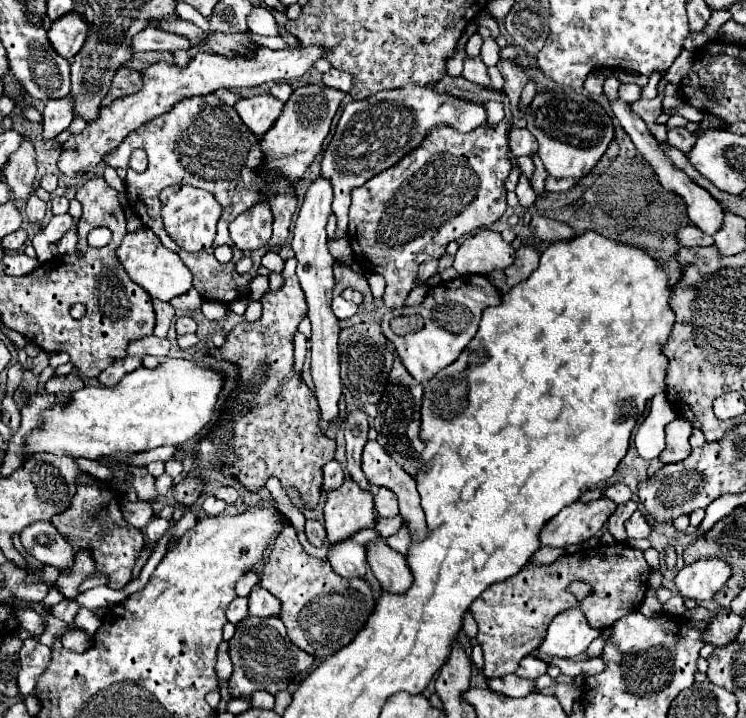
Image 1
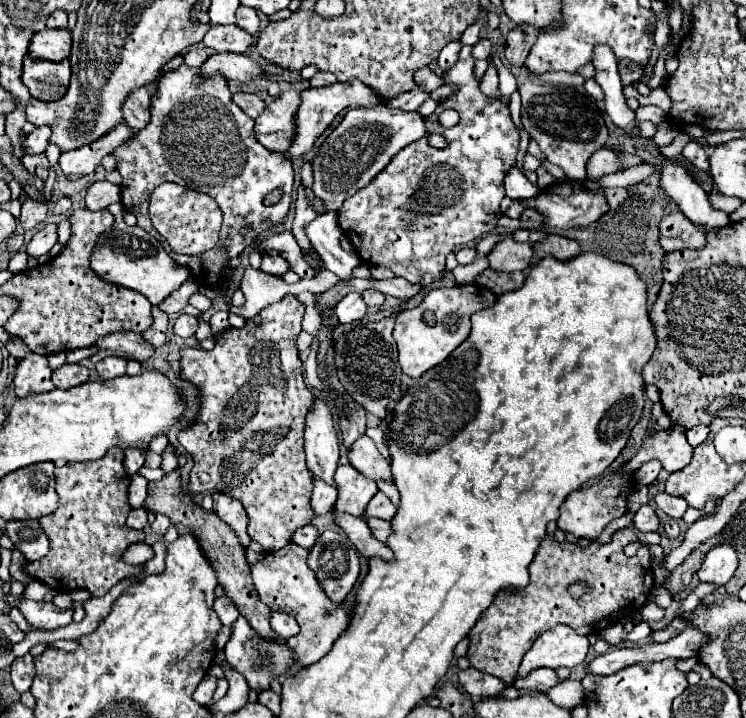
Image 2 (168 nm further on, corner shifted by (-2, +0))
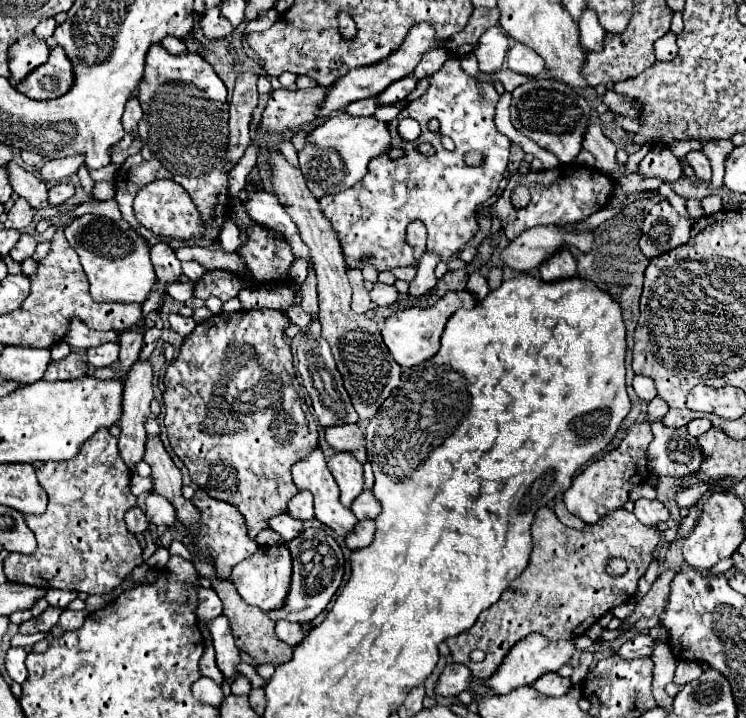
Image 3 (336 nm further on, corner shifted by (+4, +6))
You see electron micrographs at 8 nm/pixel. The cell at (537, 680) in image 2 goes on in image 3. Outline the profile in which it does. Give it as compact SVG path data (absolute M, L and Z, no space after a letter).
M547 673L547 675L543 675L541 679L537 679L537 681L533 683L533 687L535 687L539 693L543 693L543 695L561 697L561 695L569 693L573 685L571 685L571 679L565 679L565 677L561 677L561 675L557 675L557 673Z

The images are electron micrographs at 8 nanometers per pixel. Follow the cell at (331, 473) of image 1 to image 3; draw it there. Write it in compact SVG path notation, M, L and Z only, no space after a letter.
M299 491L287 505L287 513L299 521L313 519L313 497L307 491Z

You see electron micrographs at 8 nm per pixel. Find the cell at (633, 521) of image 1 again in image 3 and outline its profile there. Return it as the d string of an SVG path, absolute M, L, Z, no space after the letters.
M639 499L639 501L635 501L635 511L633 513L645 525L657 525L657 523L669 519L669 511L661 501Z

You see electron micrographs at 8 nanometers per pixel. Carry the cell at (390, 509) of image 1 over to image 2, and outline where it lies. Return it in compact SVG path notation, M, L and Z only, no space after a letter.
M377 491L375 497L369 501L367 505L367 511L365 511L365 517L379 517L379 519L385 519L385 521L391 521L395 517L395 511L397 507L391 503L391 499Z

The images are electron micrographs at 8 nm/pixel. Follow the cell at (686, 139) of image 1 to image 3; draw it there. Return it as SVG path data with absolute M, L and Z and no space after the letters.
M691 151L691 153L687 153L687 161L689 161L693 173L701 181L709 181L711 179L711 165L709 165L709 159L705 157L703 151Z

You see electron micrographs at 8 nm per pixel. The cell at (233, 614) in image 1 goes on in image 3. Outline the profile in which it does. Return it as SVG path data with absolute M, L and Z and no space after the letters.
M199 589L199 605L197 605L197 619L199 621L211 621L217 615L221 615L223 607L221 607L221 599L217 597L217 593L213 589Z

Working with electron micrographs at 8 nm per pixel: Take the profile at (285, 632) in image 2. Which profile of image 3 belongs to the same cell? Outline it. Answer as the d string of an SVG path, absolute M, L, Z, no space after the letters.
M277 621L275 633L277 633L277 637L279 637L281 641L289 643L291 647L297 647L297 645L301 643L303 635L305 635L299 623L289 623L289 621Z

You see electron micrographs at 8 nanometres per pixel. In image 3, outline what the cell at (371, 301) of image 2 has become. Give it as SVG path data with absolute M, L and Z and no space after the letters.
M375 283L371 289L371 301L375 307L387 307L393 305L399 299L399 291L393 285Z

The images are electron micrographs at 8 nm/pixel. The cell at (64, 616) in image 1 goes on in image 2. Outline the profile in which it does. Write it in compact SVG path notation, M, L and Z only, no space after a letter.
M7 593L7 601L15 605L33 627L41 627L41 629L65 627L71 623L71 617L73 617L73 609L59 609L53 603L29 601L23 595L17 599L11 593Z

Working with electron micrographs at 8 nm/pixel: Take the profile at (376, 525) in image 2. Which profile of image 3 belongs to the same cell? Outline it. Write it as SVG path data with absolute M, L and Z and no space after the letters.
M359 521L351 533L345 535L345 545L353 551L353 549L361 549L367 547L375 537L375 521Z

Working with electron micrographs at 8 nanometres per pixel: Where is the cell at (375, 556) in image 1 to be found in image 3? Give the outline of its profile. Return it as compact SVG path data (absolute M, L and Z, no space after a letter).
M317 447L309 457L295 463L291 471L297 489L313 495L315 519L331 527L337 535L347 535L355 527L357 517L351 513L351 509L341 505L339 487L327 469L323 451Z

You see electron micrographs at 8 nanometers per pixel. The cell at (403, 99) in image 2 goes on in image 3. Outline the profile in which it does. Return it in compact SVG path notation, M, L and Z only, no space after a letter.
M361 99L361 101L353 101L351 105L347 105L345 113L347 115L359 115L359 117L363 117L363 115L373 115L377 107L379 105L375 103L375 99Z

